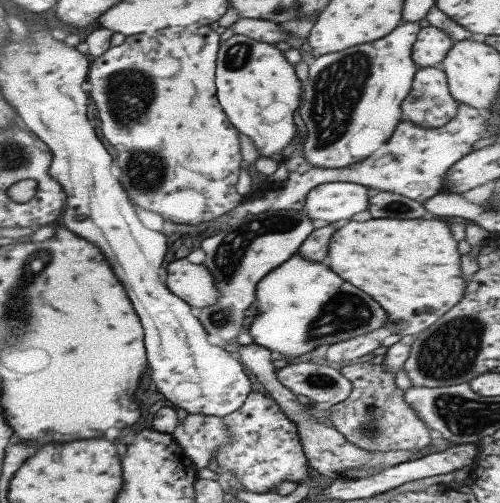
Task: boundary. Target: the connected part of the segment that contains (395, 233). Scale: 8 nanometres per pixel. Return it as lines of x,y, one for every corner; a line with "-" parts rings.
368,219
362,223
348,221
332,235
328,243
328,257
322,263
328,263
328,267
344,281
368,293
386,311
388,321
382,327
392,335
396,333
402,337
416,337
434,325
434,321
438,321
446,311
464,299
468,287
464,275
460,273
456,241
452,239
448,225
434,219

